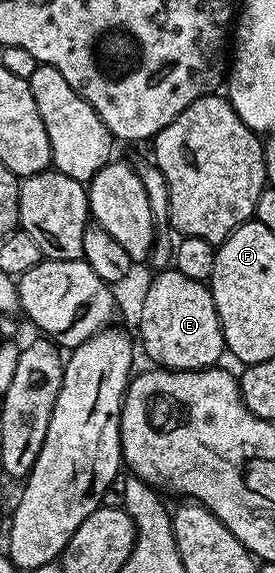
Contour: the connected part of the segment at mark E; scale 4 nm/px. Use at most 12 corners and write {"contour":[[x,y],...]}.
{"contour":[[158,271],[139,306],[154,365],[205,370],[225,354],[210,289]]}

